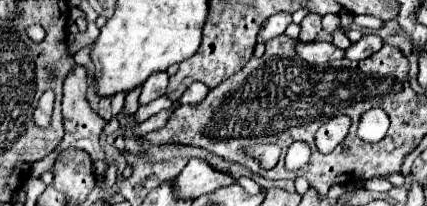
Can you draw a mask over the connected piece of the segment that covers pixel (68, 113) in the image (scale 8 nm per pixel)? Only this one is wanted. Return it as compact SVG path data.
M74 65L72 71L68 73L68 77L64 79L64 99L62 99L62 115L64 115L64 127L66 127L64 139L60 141L60 147L52 155L48 155L44 161L32 165L32 171L30 171L32 179L38 179L44 171L50 171L50 167L54 165L54 159L56 159L58 151L68 149L68 147L76 147L76 149L86 151L90 155L90 159L92 159L92 167L94 167L96 179L104 177L104 173L106 173L106 155L104 155L104 149L102 149L102 145L98 141L98 135L100 135L100 131L104 129L106 123L90 109L90 105L88 105L88 101L84 97L86 89L88 89L88 71L82 65Z

